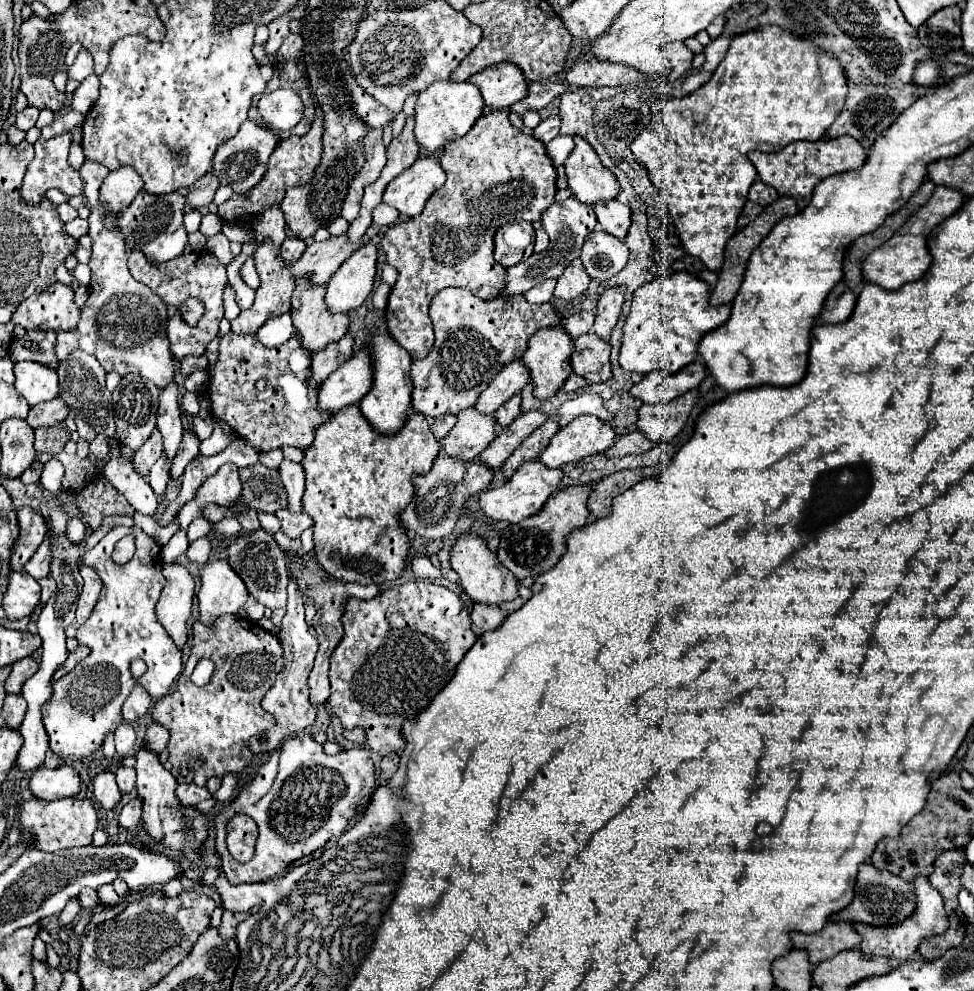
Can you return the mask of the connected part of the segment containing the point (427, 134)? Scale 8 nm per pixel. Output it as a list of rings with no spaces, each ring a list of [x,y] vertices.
[[[435,82],[427,90],[419,92],[415,104],[415,140],[427,156],[437,154],[445,144],[465,136],[475,120],[483,112],[483,98],[479,88],[471,82]]]

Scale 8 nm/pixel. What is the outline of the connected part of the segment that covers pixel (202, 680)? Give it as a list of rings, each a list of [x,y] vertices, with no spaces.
[[[202,658],[196,664],[191,680],[198,686],[204,686],[210,681],[214,667],[214,663],[211,660]]]

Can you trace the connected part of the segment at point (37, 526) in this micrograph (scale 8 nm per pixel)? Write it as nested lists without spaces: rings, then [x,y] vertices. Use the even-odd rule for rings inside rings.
[[[19,508],[17,510],[17,524],[19,524],[19,536],[11,548],[11,568],[23,570],[23,566],[31,560],[39,544],[47,536],[47,522],[41,514],[33,512],[31,508]]]

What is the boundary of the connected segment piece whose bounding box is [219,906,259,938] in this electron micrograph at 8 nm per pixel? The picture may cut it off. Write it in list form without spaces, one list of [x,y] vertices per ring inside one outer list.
[[[254,906],[247,913],[241,912],[223,912],[223,920],[221,920],[221,926],[219,926],[219,932],[223,938],[235,938],[235,930],[239,926],[241,920],[245,920],[249,915],[257,914],[259,912],[259,906]]]

